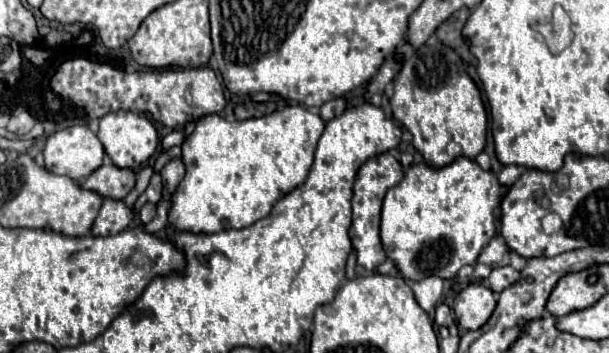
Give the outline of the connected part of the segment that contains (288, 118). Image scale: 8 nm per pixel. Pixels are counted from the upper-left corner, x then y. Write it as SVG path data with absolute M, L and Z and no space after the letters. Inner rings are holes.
M300 105L246 121L226 121L220 115L198 119L192 137L182 143L186 175L170 197L170 225L188 233L250 227L268 215L280 197L304 183L322 131L320 115Z

